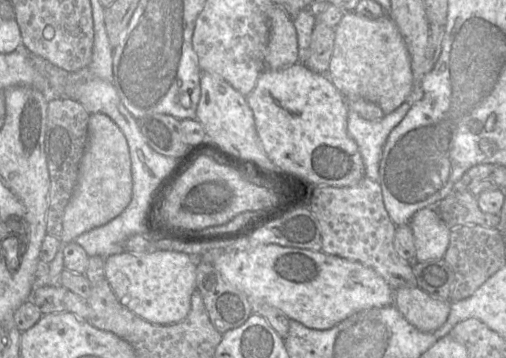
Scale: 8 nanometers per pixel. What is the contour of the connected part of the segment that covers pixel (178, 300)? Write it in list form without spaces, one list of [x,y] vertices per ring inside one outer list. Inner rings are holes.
[[[156,250],[152,253],[123,252],[105,258],[104,277],[118,301],[142,319],[156,325],[170,325],[186,318],[191,295],[196,290],[196,265],[186,253]]]

